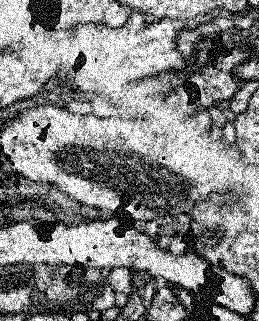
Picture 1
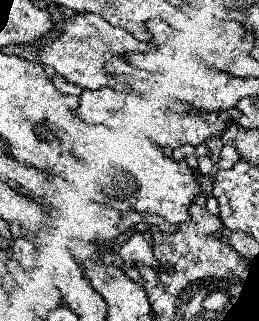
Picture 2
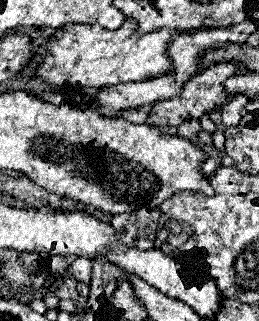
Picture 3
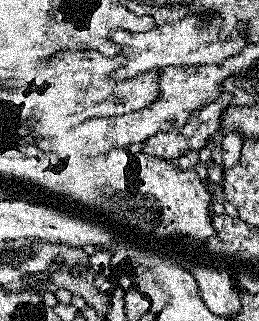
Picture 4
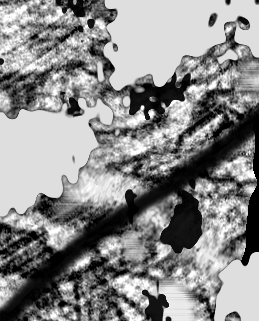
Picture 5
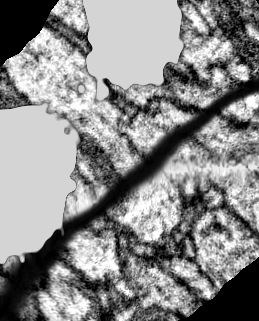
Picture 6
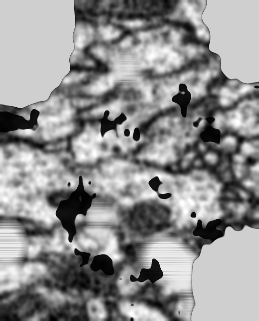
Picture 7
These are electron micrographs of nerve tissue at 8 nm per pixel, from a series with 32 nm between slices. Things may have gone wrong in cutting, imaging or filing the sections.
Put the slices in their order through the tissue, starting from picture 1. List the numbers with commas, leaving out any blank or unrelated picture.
1, 3, 5, 4, 2, 7, 6

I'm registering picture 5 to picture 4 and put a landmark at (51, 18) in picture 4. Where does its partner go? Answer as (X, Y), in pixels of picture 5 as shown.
(34, 38)

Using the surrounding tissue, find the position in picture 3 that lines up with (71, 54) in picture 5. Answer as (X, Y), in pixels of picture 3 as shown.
(86, 10)

